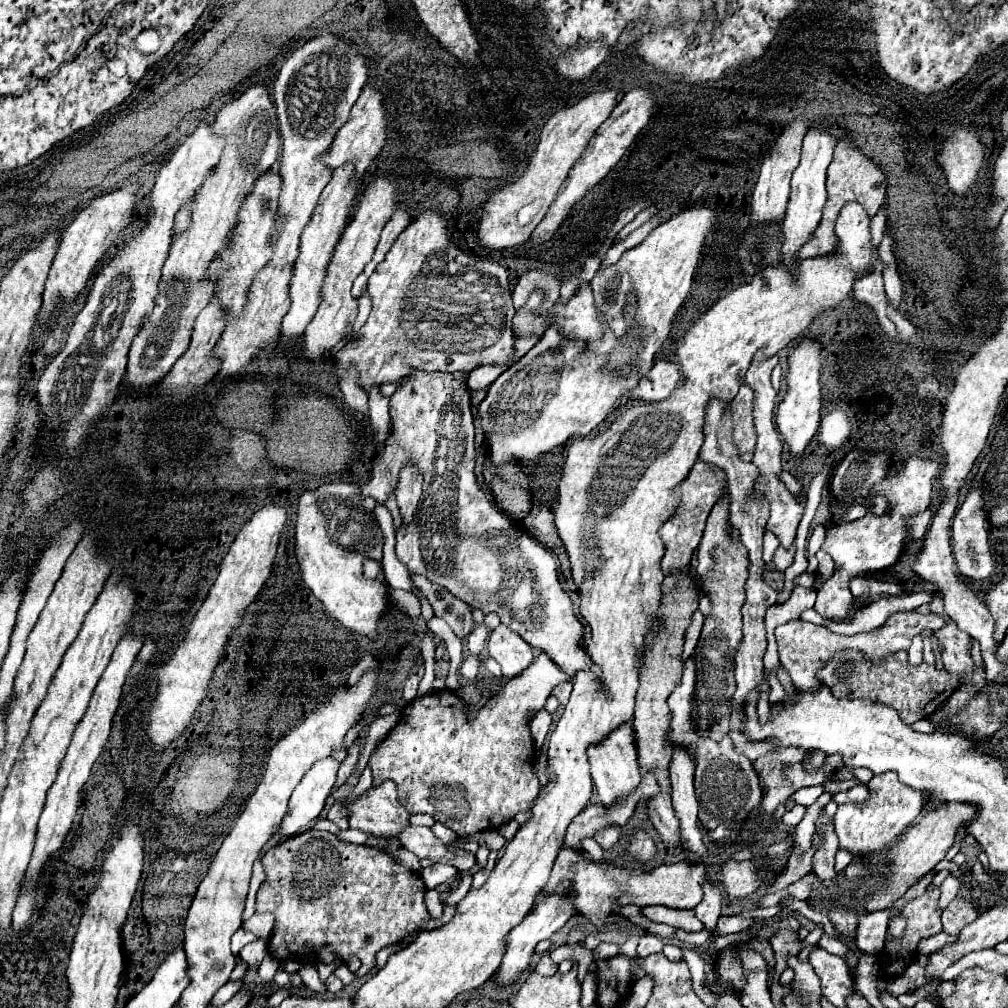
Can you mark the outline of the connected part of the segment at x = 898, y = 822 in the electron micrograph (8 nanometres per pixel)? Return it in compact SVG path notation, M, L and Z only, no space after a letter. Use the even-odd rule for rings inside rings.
M891 771L875 775L867 785L877 785L877 791L871 789L871 797L863 803L839 805L839 809L833 817L833 827L839 837L839 847L853 855L881 851L887 845L895 843L899 839L899 835L919 817L919 813L923 809L925 797L919 791L913 791L911 787L901 785L897 775L893 775Z

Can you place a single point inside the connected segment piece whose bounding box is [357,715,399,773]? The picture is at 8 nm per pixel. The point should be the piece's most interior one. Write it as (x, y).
(380, 728)

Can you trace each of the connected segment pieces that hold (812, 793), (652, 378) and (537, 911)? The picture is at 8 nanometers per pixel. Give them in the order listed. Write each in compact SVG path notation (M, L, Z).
M821 784L814 787L801 788L791 795L791 798L796 801L801 801L801 805L809 807L822 793L823 785Z
M657 359L653 369L649 369L649 373L645 373L639 379L639 383L631 391L625 391L623 395L629 399L653 403L671 395L675 387L677 387L677 363L669 359Z
M561 881L557 885L557 891L549 893L549 895L539 895L535 899L535 905L533 909L529 911L529 915L525 915L525 919L513 927L513 931L509 933L509 939L507 939L507 951L505 951L505 957L503 957L503 963L501 967L497 969L497 981L499 983L511 983L525 967L529 967L529 961L531 961L531 955L533 955L533 949L539 941L543 939L549 939L557 929L561 929L575 913L575 905L573 905L573 899L575 899L575 891L571 887L569 881Z

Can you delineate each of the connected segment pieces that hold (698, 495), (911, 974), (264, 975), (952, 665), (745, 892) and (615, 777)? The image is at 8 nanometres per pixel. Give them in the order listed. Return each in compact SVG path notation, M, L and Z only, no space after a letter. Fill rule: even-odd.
M697 461L693 465L693 469L689 471L689 475L685 477L685 481L675 487L675 491L681 493L681 503L675 509L675 513L667 521L663 521L663 525L659 527L659 535L665 543L665 555L661 559L663 575L671 575L673 569L687 567L691 563L691 555L701 541L709 511L715 505L715 501L719 499L719 491L723 485L725 485L725 473L719 467L709 465L705 461Z
M920 954L907 968L906 974L902 978L892 978L889 980L886 989L895 997L908 992L912 987L914 990L926 985L931 981L931 975L927 975L925 967L929 955Z
M269 955L263 959L261 967L259 967L259 981L261 983L269 983L273 981L273 975L277 973L277 967L279 967L279 961L273 961Z
M949 621L945 627L935 631L935 637L939 639L939 643L943 645L943 665L951 675L961 677L961 687L971 685L971 677L973 677L973 659L971 659L971 635L965 631L959 631L959 627Z
M727 861L721 869L721 873L717 875L717 879L721 879L727 897L733 899L743 899L749 897L751 893L757 891L761 879L757 877L755 865L751 861Z
M625 723L625 727L619 727L617 731L613 731L613 735L605 739L605 743L591 747L589 763L591 763L591 777L593 777L593 783L595 783L595 789L603 807L611 809L613 803L629 797L641 783L641 771L637 763L637 751L633 747L631 723Z

